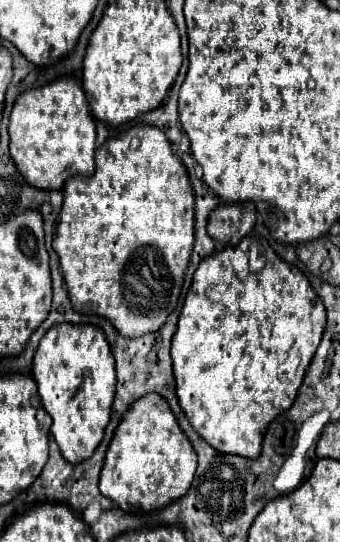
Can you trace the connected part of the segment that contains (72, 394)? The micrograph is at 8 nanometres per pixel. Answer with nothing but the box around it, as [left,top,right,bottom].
[33,323,115,463]

